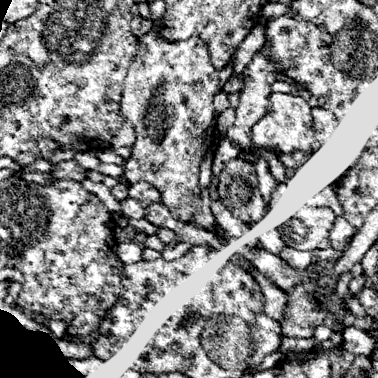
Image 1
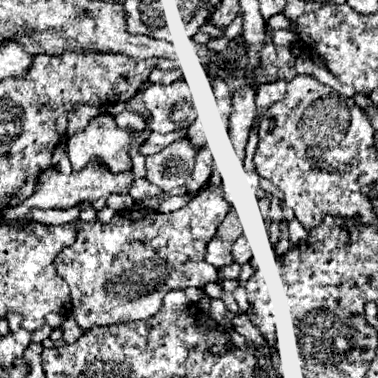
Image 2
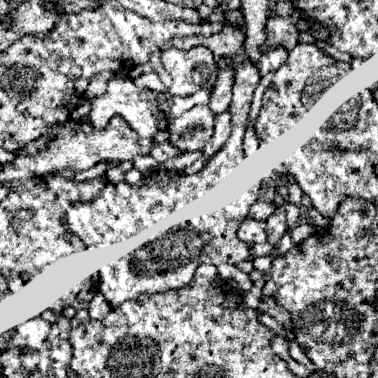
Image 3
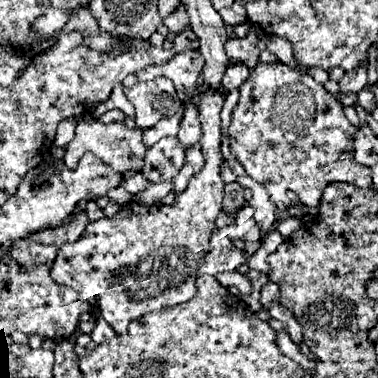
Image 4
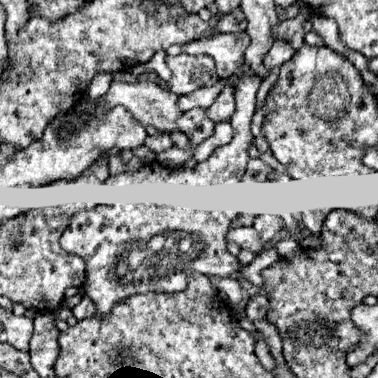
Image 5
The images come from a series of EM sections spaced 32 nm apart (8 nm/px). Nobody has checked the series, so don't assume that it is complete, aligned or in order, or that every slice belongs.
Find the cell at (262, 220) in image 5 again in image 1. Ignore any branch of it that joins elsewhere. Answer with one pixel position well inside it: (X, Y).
(131, 209)

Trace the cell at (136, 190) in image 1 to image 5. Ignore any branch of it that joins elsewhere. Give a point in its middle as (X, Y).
(246, 238)

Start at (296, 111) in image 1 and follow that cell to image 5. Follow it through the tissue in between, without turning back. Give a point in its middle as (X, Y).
(153, 106)

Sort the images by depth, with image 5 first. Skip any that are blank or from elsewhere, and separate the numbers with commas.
5, 4, 3, 2, 1

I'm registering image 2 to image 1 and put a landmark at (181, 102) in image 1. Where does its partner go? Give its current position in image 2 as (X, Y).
(118, 259)

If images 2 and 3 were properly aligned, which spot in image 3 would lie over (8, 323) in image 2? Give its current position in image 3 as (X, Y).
(20, 279)

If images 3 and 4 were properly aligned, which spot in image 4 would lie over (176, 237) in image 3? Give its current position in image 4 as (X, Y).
(154, 261)

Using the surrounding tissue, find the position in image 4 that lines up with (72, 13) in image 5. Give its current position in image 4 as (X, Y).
(27, 71)

